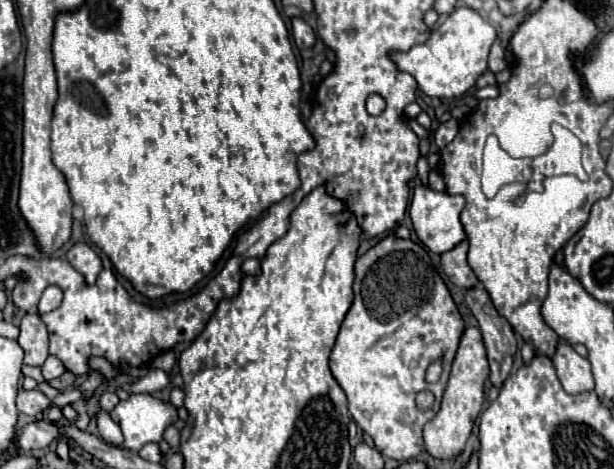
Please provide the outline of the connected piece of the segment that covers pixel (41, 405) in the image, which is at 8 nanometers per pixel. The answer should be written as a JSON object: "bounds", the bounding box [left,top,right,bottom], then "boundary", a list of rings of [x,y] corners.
{"bounds":[16,390,50,416],"boundary":[[[20,390],[18,398],[16,398],[16,406],[20,412],[24,412],[28,416],[40,416],[50,406],[50,400],[40,390],[30,390],[30,392]]]}

